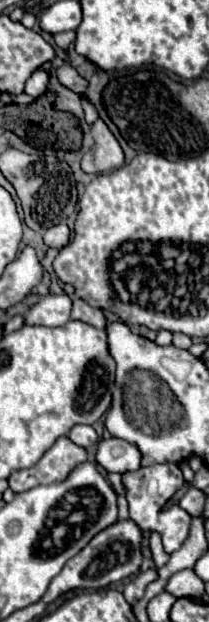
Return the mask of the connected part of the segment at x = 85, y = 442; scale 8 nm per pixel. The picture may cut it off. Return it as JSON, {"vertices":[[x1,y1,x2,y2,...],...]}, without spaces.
{"vertices":[[75,426,69,432,69,440,81,448,87,448,87,446,97,444,97,434,91,426]]}

